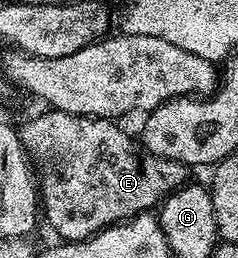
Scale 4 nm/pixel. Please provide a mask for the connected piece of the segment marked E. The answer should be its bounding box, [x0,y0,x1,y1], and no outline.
[19,109,190,242]

